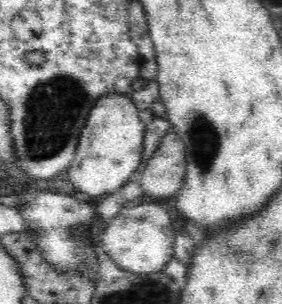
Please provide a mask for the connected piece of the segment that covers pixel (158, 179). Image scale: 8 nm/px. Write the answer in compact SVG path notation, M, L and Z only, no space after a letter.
M174 130L168 131L146 162L139 182L143 191L156 199L172 197L185 182L186 154L184 140Z

